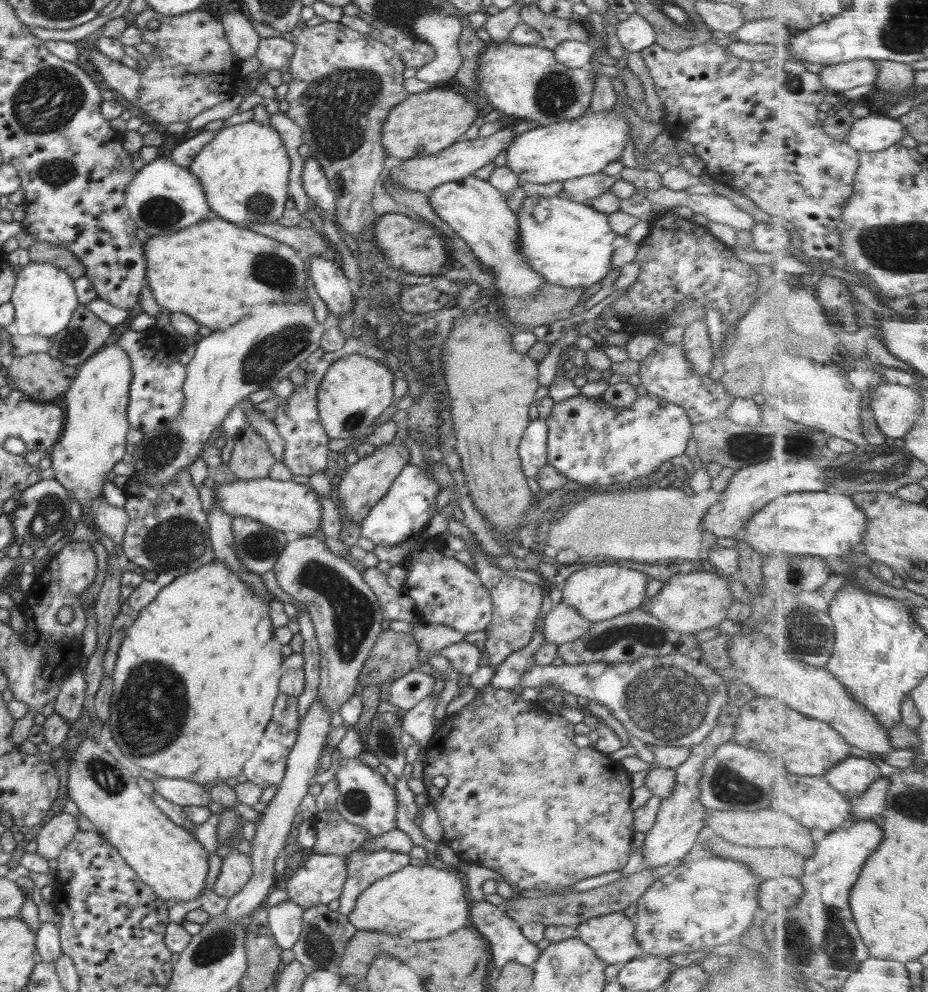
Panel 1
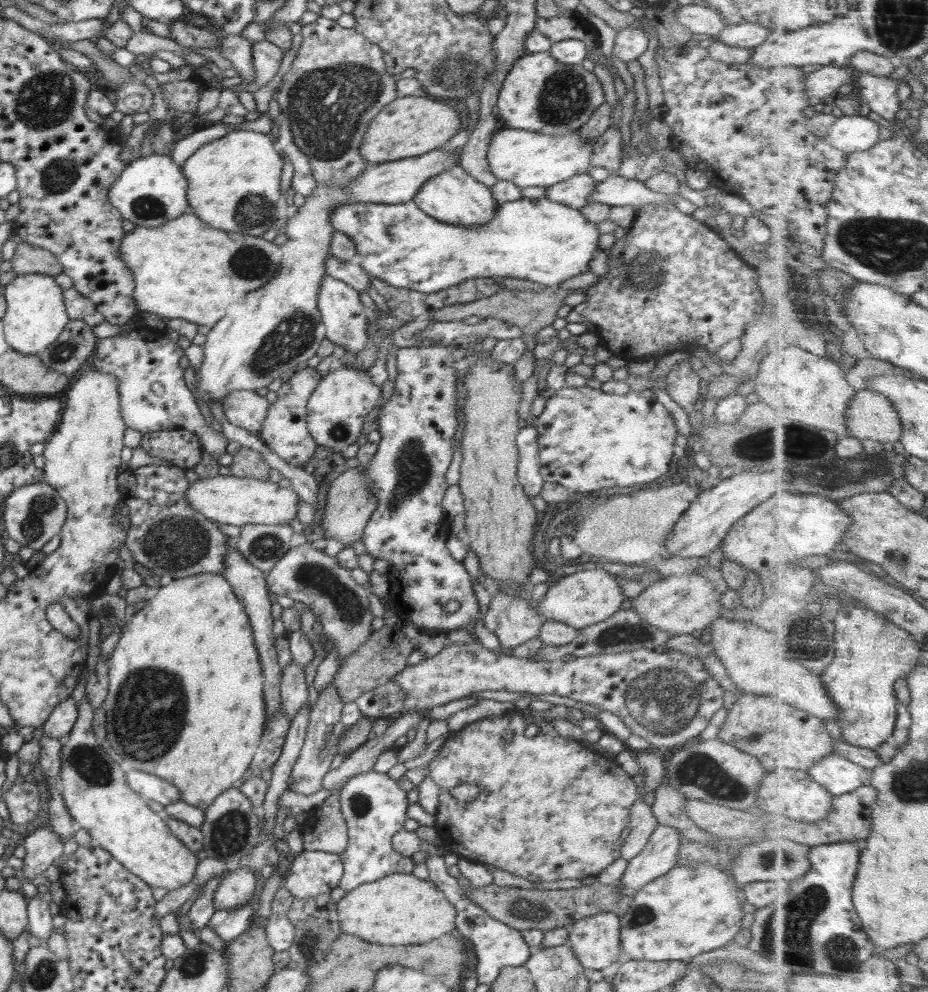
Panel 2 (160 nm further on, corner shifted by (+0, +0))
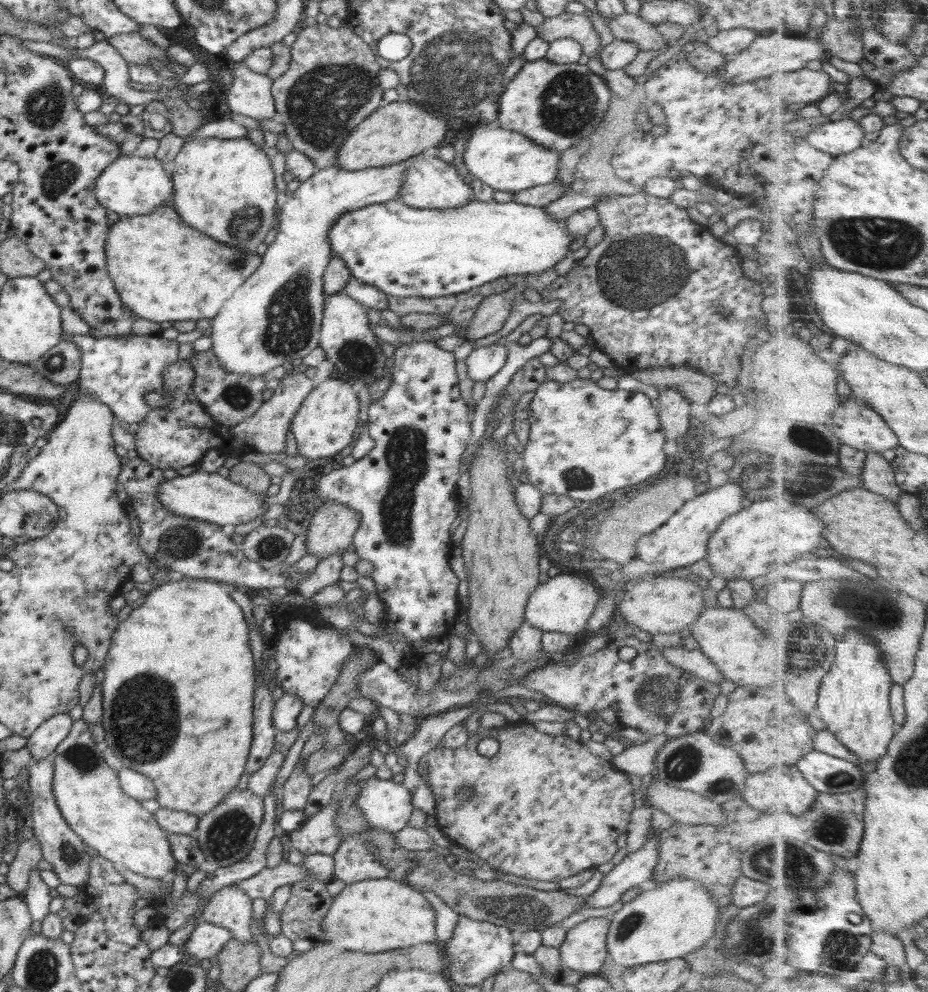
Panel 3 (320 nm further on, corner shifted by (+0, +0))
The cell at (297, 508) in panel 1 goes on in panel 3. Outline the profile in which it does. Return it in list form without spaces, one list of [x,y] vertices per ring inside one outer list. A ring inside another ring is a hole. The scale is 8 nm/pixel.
[[[204,470],[196,471],[187,476],[178,475],[172,479],[166,479],[161,482],[158,487],[157,499],[163,504],[164,508],[171,510],[174,514],[180,514],[187,516],[188,518],[198,518],[207,520],[212,525],[226,526],[226,524],[242,524],[242,522],[250,522],[257,517],[262,518],[264,512],[264,498],[267,496],[261,496],[257,492],[252,492],[247,488],[244,488],[241,484],[232,482],[229,477],[222,477],[219,473],[210,473]]]

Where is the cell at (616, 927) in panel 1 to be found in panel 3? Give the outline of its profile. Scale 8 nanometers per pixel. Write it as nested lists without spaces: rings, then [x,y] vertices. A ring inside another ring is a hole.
[[[590,917],[568,930],[559,946],[561,967],[597,974],[604,964],[610,964],[605,945],[609,928],[609,917]]]

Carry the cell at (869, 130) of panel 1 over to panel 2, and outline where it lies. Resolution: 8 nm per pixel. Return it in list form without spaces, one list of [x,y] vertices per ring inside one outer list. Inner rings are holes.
[[[846,115],[838,119],[825,137],[832,146],[849,154],[876,148],[880,140],[880,124],[867,116]]]

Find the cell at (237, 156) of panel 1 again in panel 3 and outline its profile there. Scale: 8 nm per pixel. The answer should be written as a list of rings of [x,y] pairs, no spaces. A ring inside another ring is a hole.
[[[245,136],[236,140],[195,138],[186,140],[175,156],[171,168],[174,194],[170,206],[186,224],[212,236],[214,240],[244,251],[256,251],[260,244],[269,241],[279,224],[276,204],[277,193],[272,162],[266,151],[254,145]]]

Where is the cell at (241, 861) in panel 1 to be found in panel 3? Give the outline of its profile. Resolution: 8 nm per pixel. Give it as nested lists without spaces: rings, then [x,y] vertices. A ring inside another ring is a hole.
[[[237,883],[230,884],[209,898],[201,912],[201,919],[232,931],[232,939],[255,941],[250,930],[252,902],[253,899],[240,890]]]

